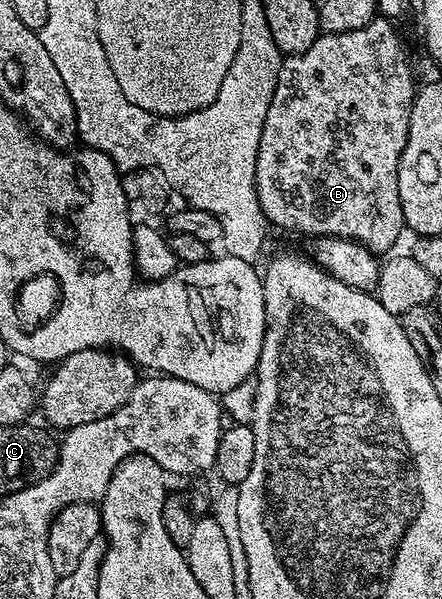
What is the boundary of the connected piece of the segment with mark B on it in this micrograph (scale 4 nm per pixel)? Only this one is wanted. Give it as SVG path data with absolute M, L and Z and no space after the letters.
M377 16L366 27L358 28L356 31L343 34L319 33L318 39L309 43L304 52L288 54L282 58L276 88L272 92L272 104L268 104L268 116L264 116L264 124L260 132L260 148L256 156L256 196L271 227L279 226L282 230L295 230L298 234L310 234L309 236L319 238L324 236L347 238L368 247L373 254L379 256L395 249L393 246L397 244L402 230L404 231L398 169L404 144L408 144L408 124L416 85L414 86L414 70L410 67L410 54L406 51L406 46L394 26L397 25L391 19Z

